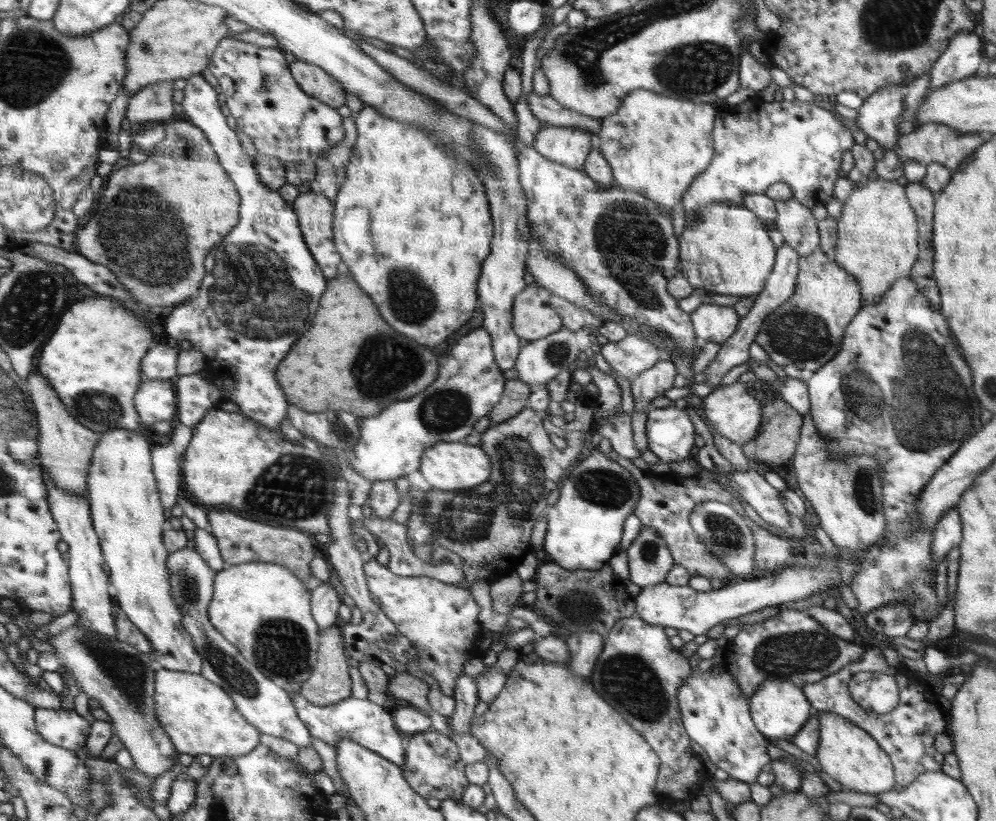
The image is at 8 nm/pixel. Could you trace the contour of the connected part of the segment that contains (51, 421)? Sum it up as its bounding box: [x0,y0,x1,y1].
[28,367,101,497]

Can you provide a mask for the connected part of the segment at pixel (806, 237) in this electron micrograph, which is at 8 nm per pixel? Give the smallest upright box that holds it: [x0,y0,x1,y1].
[775,199,818,256]

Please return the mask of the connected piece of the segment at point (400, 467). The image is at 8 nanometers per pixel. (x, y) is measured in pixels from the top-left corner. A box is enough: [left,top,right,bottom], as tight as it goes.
[350,327,505,480]

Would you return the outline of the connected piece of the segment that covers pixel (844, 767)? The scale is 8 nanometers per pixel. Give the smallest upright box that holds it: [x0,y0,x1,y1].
[813,711,894,794]

